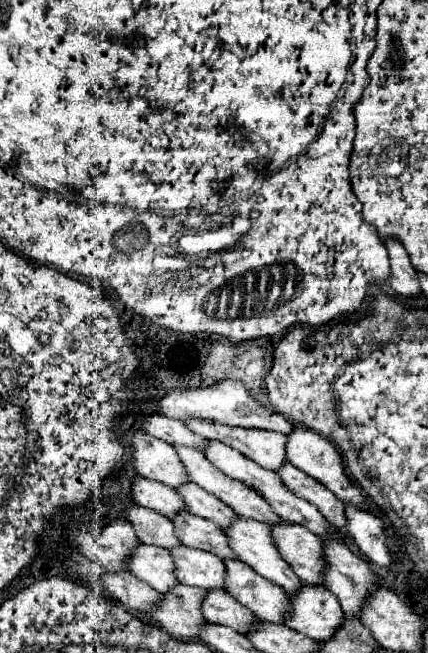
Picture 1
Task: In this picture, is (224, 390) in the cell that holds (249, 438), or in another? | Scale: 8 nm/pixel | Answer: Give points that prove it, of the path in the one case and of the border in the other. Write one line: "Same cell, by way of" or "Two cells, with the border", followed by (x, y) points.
Two cells, with the border (185, 422), (188, 420), (212, 421), (212, 424), (228, 425), (232, 428), (264, 429), (267, 431), (279, 432), (283, 435), (288, 436)

